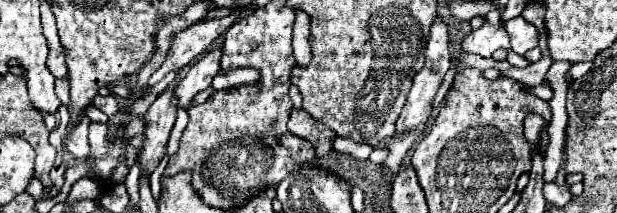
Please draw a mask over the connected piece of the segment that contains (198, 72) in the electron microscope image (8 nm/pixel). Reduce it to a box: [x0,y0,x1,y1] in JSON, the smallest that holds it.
[174,48,222,110]

